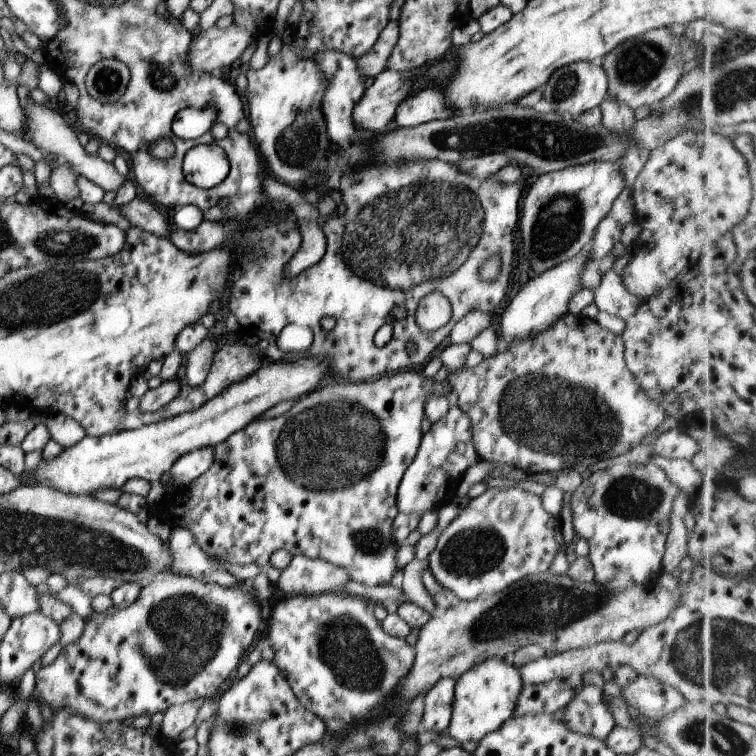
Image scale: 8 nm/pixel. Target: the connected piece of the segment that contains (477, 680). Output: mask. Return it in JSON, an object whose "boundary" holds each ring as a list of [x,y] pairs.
{"boundary":[[[489,659],[470,668],[456,681],[451,724],[446,733],[459,743],[484,739],[515,716],[515,709],[523,681],[518,669],[506,659]]]}

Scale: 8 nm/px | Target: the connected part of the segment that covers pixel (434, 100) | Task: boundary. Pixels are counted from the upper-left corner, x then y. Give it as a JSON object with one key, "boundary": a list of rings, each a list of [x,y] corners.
{"boundary":[[[429,87],[405,101],[397,109],[394,120],[398,126],[416,127],[432,120],[454,116],[455,112],[447,107],[447,100],[439,89]]]}

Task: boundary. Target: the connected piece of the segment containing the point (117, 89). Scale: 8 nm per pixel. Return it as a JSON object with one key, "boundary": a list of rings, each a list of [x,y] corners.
{"boundary":[[[116,58],[103,59],[87,73],[86,91],[100,103],[121,102],[129,79],[129,70],[122,62]]]}

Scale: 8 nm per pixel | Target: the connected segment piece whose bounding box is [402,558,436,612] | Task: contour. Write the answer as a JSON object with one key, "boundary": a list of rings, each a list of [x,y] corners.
{"boundary":[[[416,558],[406,565],[402,570],[404,572],[402,574],[402,589],[413,604],[420,606],[423,610],[434,612],[435,604],[422,580],[424,569],[427,569],[427,565]]]}

